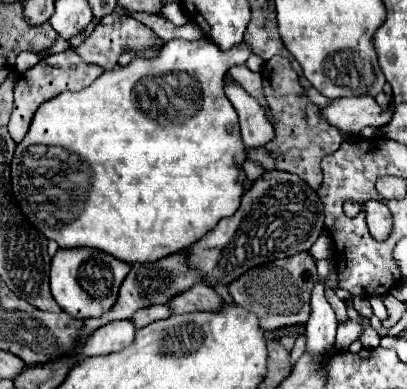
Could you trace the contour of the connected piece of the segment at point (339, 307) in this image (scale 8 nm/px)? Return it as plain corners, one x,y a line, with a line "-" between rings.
328,284
324,286
324,294
326,294
326,298
328,298
328,302
330,302
332,310
336,312
338,322
346,322
346,320
348,320
348,314
346,314
346,304
344,304
344,300
340,300

